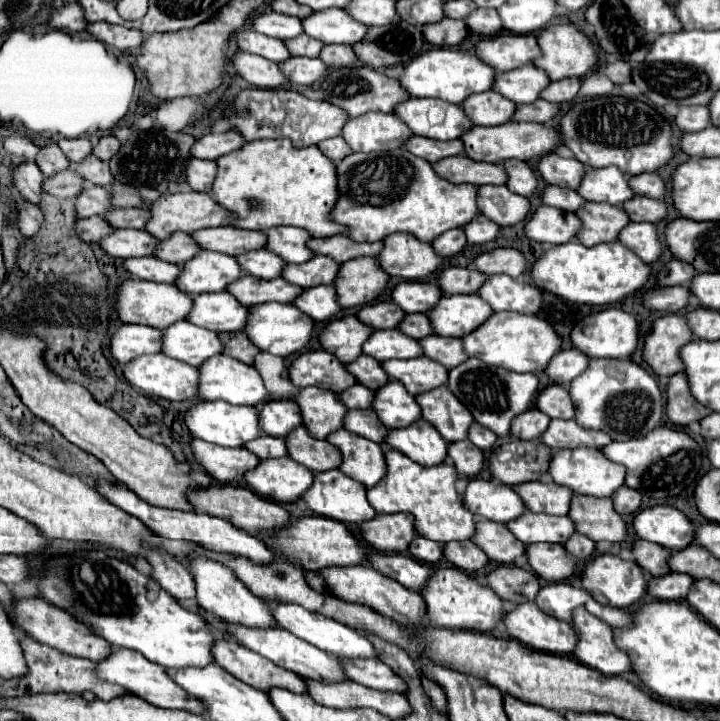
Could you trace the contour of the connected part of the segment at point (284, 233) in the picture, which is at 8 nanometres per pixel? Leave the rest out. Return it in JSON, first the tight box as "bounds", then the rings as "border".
{"bounds":[262,228,314,264],"border":[[[266,228],[262,230],[266,234],[266,244],[264,248],[280,256],[286,264],[302,264],[314,256],[306,240],[310,240],[310,234],[304,232],[302,228]]]}

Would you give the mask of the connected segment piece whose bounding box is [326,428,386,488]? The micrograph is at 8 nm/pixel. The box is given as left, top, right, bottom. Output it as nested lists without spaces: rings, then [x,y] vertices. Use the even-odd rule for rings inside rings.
[[[344,428],[330,434],[326,440],[340,448],[342,452],[340,470],[348,478],[360,482],[366,488],[372,488],[384,478],[386,460],[384,460],[384,450],[380,444],[370,442],[364,436],[352,434]]]

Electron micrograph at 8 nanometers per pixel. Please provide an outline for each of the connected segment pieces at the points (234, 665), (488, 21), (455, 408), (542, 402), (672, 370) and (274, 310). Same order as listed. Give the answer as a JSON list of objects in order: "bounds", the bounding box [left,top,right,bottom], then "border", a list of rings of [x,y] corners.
[{"bounds":[214,640,306,694],"border":[[[216,640],[214,644],[214,660],[218,666],[228,670],[238,680],[258,688],[286,688],[294,694],[306,694],[306,680],[298,674],[276,666],[268,658],[248,650],[246,646],[234,640]]]},{"bounds":[466,8,502,36],"border":[[[476,8],[470,16],[466,16],[466,26],[470,32],[480,36],[494,36],[502,30],[502,22],[496,10]]]},{"bounds":[416,386,474,442],"border":[[[438,386],[426,394],[418,394],[416,400],[422,410],[422,418],[430,422],[444,440],[454,442],[468,438],[468,428],[474,418],[446,386]]]},{"bounds":[534,384,574,420],"border":[[[550,384],[542,392],[538,392],[534,406],[550,418],[568,420],[574,416],[574,406],[572,406],[570,394],[564,386],[558,386],[558,384]]]},{"bounds":[642,314,692,376],"border":[[[668,314],[654,320],[650,334],[644,340],[642,360],[658,376],[672,376],[684,370],[678,356],[680,348],[692,340],[692,330],[682,314]]]},{"bounds":[242,302,314,358],"border":[[[266,302],[266,304],[250,306],[250,312],[252,312],[250,324],[246,324],[242,332],[246,332],[246,336],[250,336],[250,342],[254,342],[254,346],[260,348],[262,352],[288,358],[290,354],[298,354],[308,346],[308,340],[314,328],[314,320],[306,316],[304,312],[300,312],[298,308],[294,308],[294,304]]]}]

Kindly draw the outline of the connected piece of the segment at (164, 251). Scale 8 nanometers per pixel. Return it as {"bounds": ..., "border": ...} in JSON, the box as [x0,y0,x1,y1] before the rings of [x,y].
{"bounds":[154,232,200,264],"border":[[[174,232],[166,240],[158,242],[158,252],[154,252],[154,256],[160,260],[172,262],[172,264],[184,264],[194,254],[198,254],[198,250],[200,250],[200,246],[192,240],[190,234]]]}

